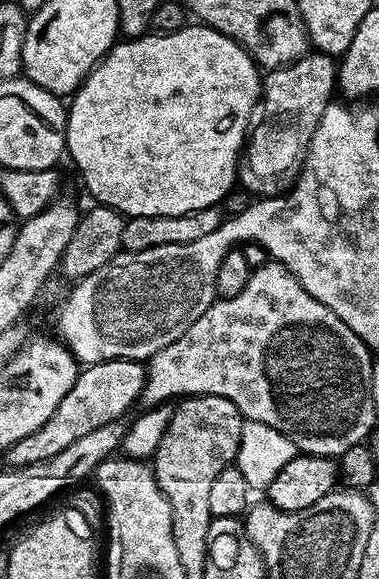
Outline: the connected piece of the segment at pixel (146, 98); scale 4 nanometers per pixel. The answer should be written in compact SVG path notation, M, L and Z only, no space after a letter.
M185 26L174 34L145 34L125 39L113 44L104 59L93 68L76 89L67 105L68 125L64 131L67 159L76 163L80 171L80 180L88 187L97 205L114 208L124 213L125 217L134 216L181 216L187 212L197 212L203 208L219 205L224 197L233 191L235 180L238 180L238 165L246 147L246 137L254 120L254 113L262 100L262 72L252 56L238 42L207 26Z

